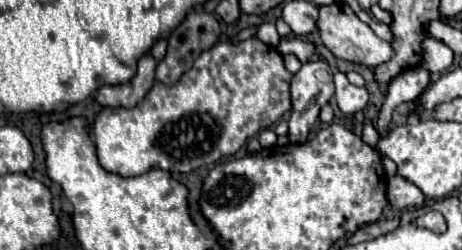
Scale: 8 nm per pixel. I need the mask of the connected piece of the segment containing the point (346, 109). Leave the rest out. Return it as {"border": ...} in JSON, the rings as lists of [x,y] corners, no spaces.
{"border":[[[336,73],[334,75],[334,83],[336,83],[336,103],[340,107],[342,113],[346,115],[354,115],[356,111],[362,111],[368,103],[368,91],[366,87],[356,87],[352,85],[344,73]]]}

